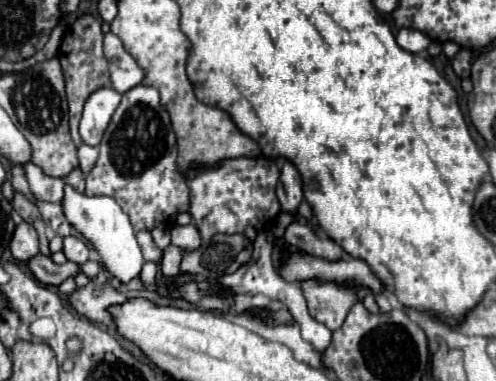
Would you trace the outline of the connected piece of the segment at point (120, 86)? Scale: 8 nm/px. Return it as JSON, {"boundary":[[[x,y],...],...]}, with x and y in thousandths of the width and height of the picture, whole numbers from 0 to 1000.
{"boundary":[[[230,87],[210,92],[210,144],[218,155],[222,213],[238,244],[254,244],[290,207],[290,186],[278,176],[270,150],[250,129],[246,108]]]}

